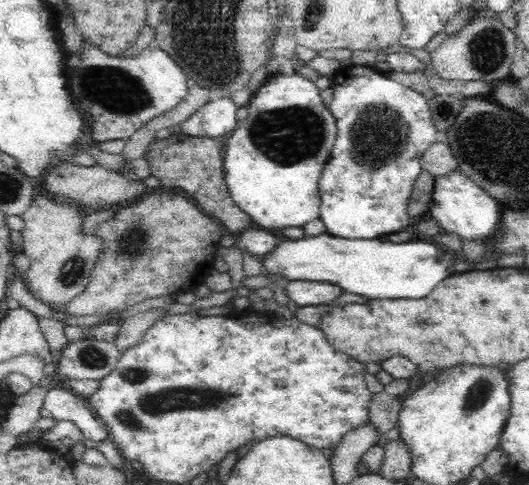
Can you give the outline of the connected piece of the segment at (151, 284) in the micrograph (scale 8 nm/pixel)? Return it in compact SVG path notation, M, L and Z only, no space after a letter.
M165 192L150 194L141 202L120 209L109 220L106 220L99 225L99 235L103 235L103 237L107 239L107 248L106 251L102 253L102 257L98 259L98 263L96 263L94 267L88 286L79 295L76 295L76 298L73 298L68 302L63 302L62 304L50 304L52 311L54 311L56 315L60 313L60 315L66 315L66 317L82 317L82 315L106 314L114 310L122 311L128 309L128 307L132 307L132 305L136 305L147 299L164 295L166 296L167 294L177 294L184 289L194 290L194 287L204 283L205 277L209 275L209 272L213 271L214 261L216 257L216 245L218 245L221 237L220 228L218 228L218 225L214 221L212 221L208 214L206 214L202 210L199 211L196 206L190 203L190 201L186 200L186 198L181 197L180 195Z

